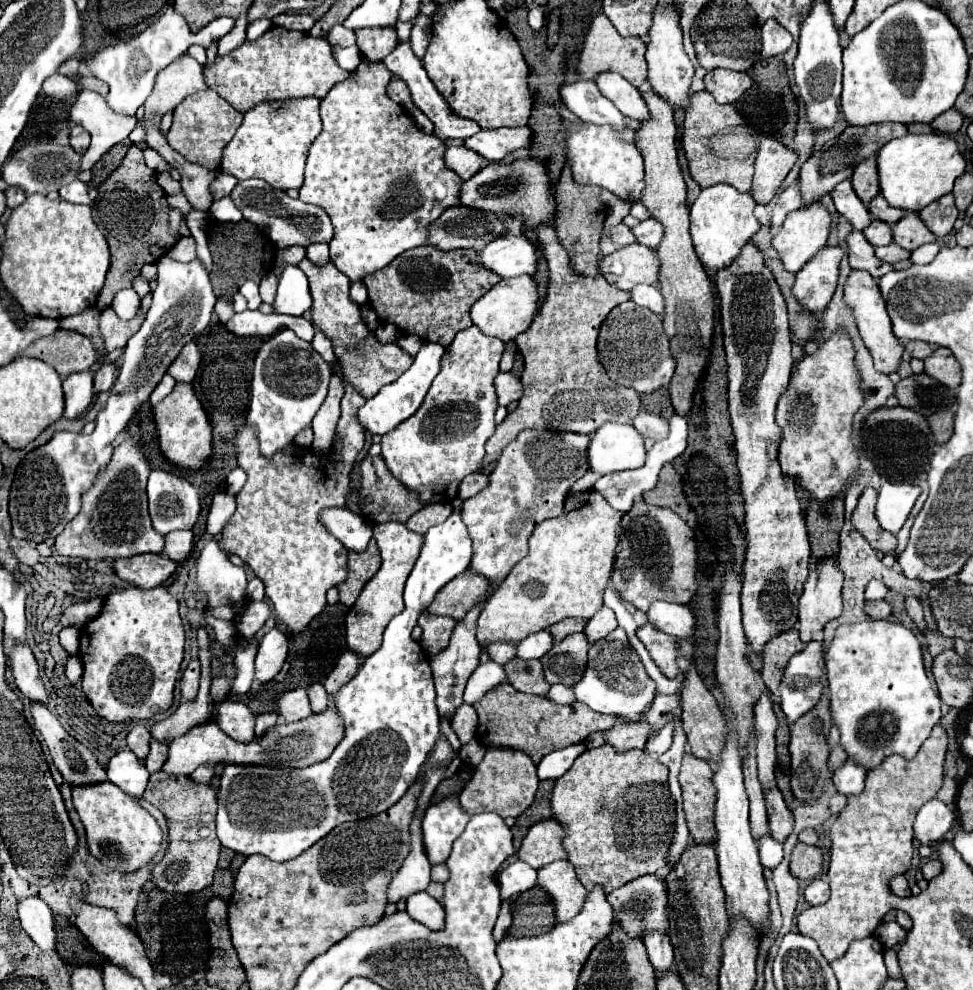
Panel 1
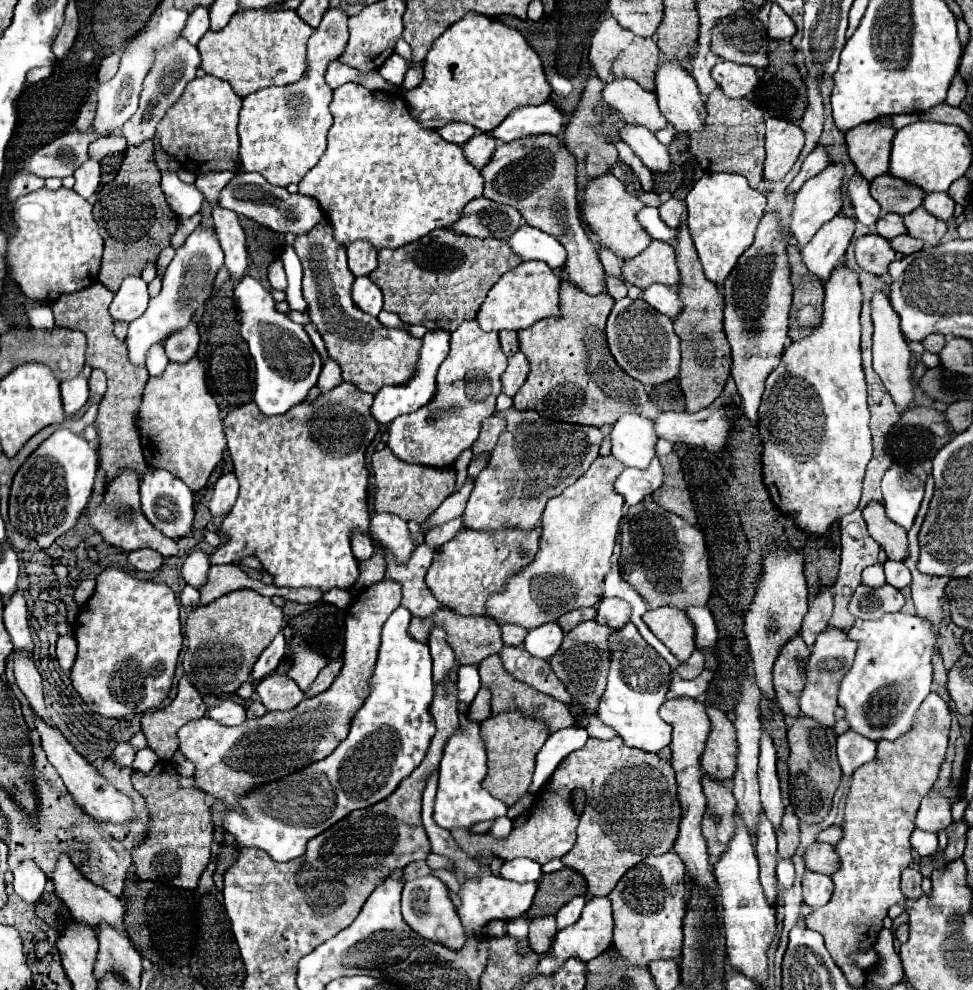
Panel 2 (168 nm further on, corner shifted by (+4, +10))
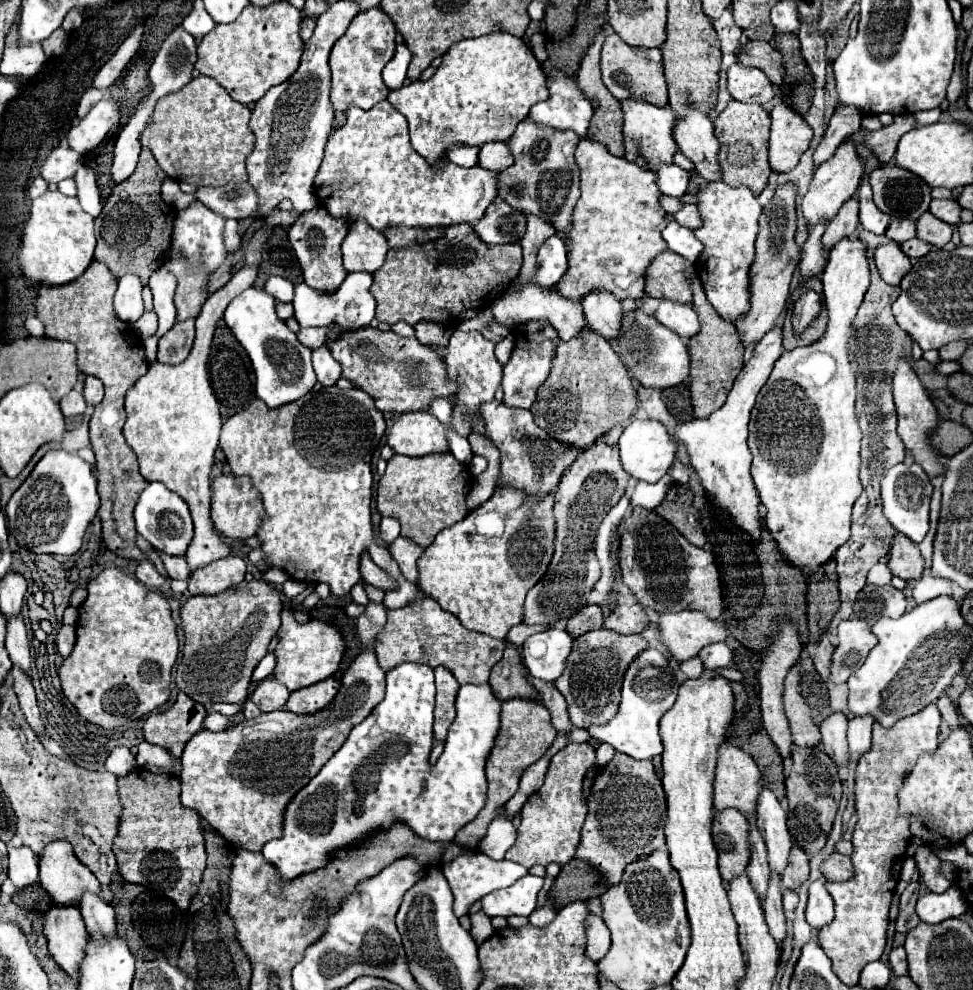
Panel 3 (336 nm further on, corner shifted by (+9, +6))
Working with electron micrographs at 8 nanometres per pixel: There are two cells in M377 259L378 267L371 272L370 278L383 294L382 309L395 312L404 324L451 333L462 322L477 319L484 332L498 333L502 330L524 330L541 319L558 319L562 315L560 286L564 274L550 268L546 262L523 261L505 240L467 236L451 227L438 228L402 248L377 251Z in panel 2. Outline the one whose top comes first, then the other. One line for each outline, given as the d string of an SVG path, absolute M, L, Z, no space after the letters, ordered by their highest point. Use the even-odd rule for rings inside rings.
M451 227L435 229L422 239L405 244L402 248L385 248L377 251L377 259L378 267L371 272L370 278L379 286L383 294L382 309L391 313L395 312L404 324L449 333L457 329L462 322L476 319L491 287L503 274L523 262L519 255L515 255L508 241L467 236L459 234Z
M529 260L521 262L516 268L503 274L487 293L480 313L476 317L484 332L502 330L519 331L533 326L544 318L558 319L560 310L560 286L564 274L550 268L546 262Z

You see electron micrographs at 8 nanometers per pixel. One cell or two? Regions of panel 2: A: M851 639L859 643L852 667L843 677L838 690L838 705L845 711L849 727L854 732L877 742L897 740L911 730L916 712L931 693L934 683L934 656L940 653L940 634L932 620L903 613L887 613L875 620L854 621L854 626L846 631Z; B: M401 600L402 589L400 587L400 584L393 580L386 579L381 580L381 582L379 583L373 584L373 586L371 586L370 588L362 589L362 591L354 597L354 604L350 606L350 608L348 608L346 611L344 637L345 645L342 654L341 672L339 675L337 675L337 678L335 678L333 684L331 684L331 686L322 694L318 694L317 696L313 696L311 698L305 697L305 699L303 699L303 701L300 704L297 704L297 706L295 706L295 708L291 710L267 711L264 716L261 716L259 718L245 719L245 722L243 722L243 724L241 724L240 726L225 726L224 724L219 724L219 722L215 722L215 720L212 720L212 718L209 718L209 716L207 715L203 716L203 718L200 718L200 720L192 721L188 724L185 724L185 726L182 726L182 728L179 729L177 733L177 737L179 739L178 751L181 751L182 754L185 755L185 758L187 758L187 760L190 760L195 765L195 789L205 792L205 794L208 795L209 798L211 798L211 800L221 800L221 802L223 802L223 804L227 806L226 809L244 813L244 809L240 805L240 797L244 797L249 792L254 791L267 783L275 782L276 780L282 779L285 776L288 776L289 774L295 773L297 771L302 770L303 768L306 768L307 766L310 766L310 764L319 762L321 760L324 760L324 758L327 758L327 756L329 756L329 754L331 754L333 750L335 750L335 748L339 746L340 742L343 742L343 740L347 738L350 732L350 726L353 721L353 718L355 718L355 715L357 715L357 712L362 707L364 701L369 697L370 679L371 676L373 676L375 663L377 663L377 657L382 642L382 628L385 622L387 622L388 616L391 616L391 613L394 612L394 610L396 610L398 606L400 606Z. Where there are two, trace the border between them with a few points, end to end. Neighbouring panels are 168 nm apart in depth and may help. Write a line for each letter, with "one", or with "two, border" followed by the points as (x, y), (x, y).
A: one
B: one

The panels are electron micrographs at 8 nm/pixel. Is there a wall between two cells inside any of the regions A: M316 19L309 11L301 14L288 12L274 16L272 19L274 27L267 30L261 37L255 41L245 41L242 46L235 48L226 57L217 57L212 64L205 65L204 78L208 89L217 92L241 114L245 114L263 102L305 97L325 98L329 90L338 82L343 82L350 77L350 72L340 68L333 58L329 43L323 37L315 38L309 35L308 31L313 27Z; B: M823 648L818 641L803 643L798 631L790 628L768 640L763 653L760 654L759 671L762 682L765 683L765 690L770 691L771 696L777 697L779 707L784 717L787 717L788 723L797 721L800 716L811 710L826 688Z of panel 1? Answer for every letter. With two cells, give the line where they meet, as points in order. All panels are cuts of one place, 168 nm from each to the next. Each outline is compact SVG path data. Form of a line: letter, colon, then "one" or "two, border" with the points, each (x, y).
A: two, border (274, 26), (278, 25), (286, 29), (307, 32)
B: two, border (806, 643), (802, 649), (793, 653), (786, 661), (778, 682), (777, 696)

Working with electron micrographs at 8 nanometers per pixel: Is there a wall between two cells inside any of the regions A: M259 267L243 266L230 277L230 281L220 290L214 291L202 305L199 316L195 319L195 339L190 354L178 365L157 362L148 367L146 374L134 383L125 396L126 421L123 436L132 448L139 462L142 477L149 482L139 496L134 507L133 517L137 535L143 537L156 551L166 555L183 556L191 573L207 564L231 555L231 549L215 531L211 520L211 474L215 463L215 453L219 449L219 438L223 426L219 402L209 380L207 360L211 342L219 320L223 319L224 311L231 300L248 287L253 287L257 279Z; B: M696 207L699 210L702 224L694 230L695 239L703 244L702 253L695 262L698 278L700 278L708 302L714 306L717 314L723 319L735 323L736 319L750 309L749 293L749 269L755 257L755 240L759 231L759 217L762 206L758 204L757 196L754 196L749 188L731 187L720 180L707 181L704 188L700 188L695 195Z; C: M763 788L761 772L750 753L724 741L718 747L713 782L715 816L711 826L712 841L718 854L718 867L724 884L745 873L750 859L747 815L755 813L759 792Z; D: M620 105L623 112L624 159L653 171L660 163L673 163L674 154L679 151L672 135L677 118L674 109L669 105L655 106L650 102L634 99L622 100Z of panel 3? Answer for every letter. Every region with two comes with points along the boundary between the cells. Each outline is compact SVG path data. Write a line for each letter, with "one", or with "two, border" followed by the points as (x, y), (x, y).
A: two, border (149, 483), (154, 480), (161, 482), (188, 507), (192, 537), (184, 555)
B: one
C: two, border (715, 810), (735, 807), (746, 815)
D: one

